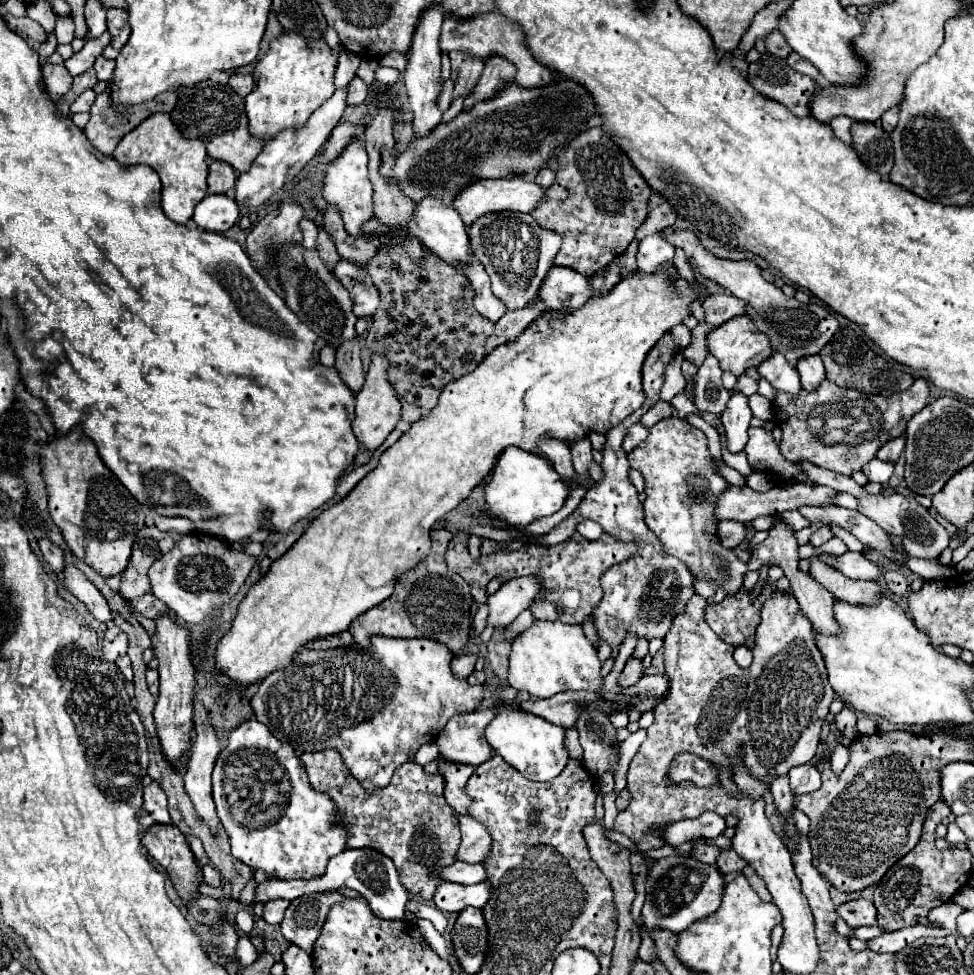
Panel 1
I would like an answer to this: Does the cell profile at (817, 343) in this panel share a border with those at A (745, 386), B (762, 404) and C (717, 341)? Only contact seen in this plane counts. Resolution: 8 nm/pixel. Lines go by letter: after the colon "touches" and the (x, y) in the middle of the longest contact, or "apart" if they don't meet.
A: apart
B: apart
C: touches (759, 330)

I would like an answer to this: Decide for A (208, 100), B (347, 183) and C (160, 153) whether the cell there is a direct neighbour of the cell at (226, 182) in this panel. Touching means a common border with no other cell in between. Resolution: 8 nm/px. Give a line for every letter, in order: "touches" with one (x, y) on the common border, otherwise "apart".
A: touches (226, 162)
B: apart
C: touches (207, 176)

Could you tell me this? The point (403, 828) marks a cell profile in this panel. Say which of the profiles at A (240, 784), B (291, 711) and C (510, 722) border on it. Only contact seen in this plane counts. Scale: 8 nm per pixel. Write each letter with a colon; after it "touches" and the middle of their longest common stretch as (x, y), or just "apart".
A: touches (313, 788)
B: touches (350, 773)
C: apart

